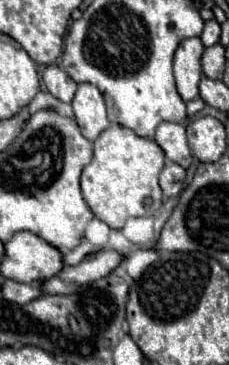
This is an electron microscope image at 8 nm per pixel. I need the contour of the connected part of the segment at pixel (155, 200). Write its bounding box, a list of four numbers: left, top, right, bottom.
[80,124,164,230]

